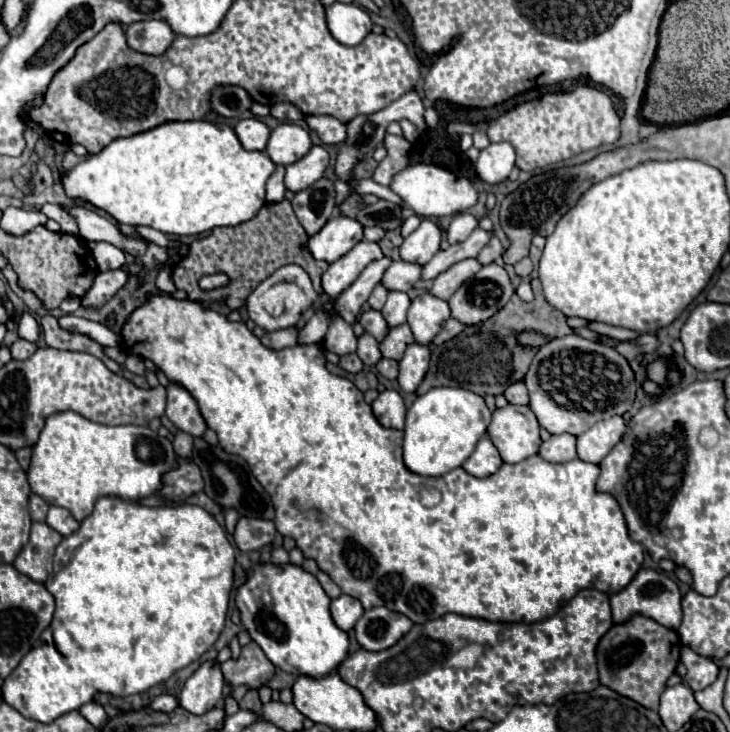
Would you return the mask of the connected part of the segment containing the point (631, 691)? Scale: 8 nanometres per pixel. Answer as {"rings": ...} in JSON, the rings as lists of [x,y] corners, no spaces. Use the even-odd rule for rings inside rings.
{"rings":[[[635,614],[623,624],[613,624],[597,644],[599,680],[603,686],[639,702],[645,708],[657,710],[659,696],[667,686],[667,678],[679,664],[681,640],[675,630],[657,624],[655,620]]]}

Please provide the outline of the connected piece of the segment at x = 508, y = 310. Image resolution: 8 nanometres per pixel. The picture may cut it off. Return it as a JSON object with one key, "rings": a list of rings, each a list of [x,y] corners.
{"rings":[[[537,278],[531,280],[531,288],[535,294],[533,302],[523,302],[517,294],[513,294],[509,304],[505,304],[505,308],[501,308],[497,316],[491,316],[481,324],[467,326],[461,332],[461,336],[455,336],[453,340],[441,346],[431,346],[431,366],[417,394],[425,394],[435,386],[465,388],[477,392],[479,396],[503,394],[509,384],[521,382],[525,378],[525,372],[537,350],[537,348],[521,348],[521,344],[517,344],[517,332],[535,330],[549,340],[573,334],[573,328],[569,328],[567,324],[567,316],[563,316],[543,298],[541,282]]]}

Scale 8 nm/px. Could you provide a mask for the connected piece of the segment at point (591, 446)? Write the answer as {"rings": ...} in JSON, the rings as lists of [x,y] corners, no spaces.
{"rings":[[[611,416],[609,420],[601,420],[591,426],[585,434],[577,436],[577,454],[585,462],[599,464],[609,450],[621,440],[625,432],[625,420],[621,416]]]}

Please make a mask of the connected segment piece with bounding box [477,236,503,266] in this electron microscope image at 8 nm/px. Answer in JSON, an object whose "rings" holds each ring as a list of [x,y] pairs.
{"rings":[[[493,236],[493,238],[489,240],[489,244],[487,244],[479,254],[477,254],[477,260],[485,266],[485,264],[491,264],[493,260],[497,260],[501,254],[503,254],[503,246],[501,246],[499,238]]]}

